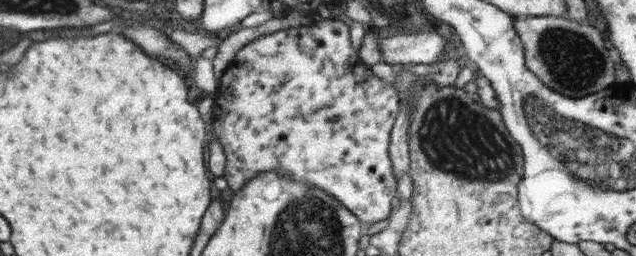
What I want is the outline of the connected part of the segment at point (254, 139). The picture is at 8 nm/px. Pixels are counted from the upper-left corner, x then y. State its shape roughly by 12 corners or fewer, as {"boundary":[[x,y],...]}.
{"boundary":[[340,19],[266,33],[213,95],[224,178],[388,219],[400,93]]}

